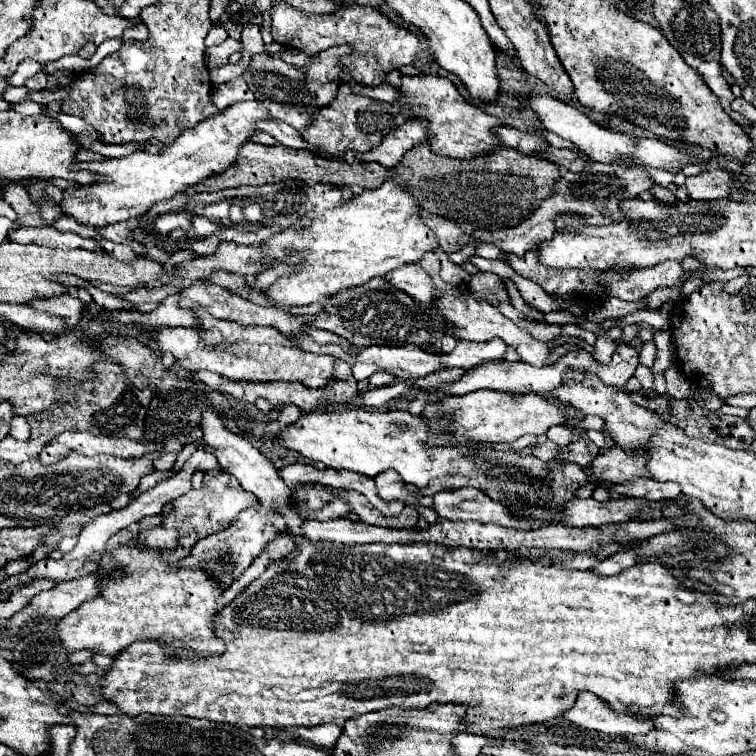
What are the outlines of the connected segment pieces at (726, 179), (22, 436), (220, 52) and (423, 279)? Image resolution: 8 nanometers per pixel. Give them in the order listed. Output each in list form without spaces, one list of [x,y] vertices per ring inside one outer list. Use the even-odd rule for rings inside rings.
[[[709,169],[685,179],[685,189],[694,200],[712,201],[719,197],[729,197],[731,187],[731,177],[723,169]]]
[[[15,415],[13,421],[11,421],[9,435],[19,439],[19,441],[27,441],[29,439],[29,423],[27,423],[27,419],[21,417],[21,415]]]
[[[227,37],[225,43],[221,45],[213,46],[211,49],[207,49],[207,55],[205,55],[205,63],[208,69],[221,67],[227,63],[227,57],[235,51],[243,51],[243,43],[239,43],[237,39],[233,37]]]
[[[403,265],[393,273],[387,273],[385,279],[399,291],[409,293],[417,301],[433,303],[435,301],[435,285],[431,277],[419,265]]]

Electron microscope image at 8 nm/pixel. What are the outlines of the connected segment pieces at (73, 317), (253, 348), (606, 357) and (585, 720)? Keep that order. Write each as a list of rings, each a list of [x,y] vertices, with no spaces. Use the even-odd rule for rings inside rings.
[[[69,293],[59,295],[59,297],[51,297],[51,299],[35,299],[29,305],[35,309],[41,309],[41,311],[65,317],[69,327],[75,327],[81,319],[81,313],[83,313],[83,303]]]
[[[195,311],[201,317],[201,331],[189,327],[175,329],[159,329],[155,333],[155,345],[159,351],[169,351],[183,369],[187,371],[215,371],[233,381],[301,381],[305,387],[325,387],[333,379],[333,363],[331,355],[313,355],[291,339],[287,339],[277,329],[265,326],[239,325],[235,321],[221,321],[211,317],[205,311]],[[213,343],[229,343],[227,349],[209,349]]]
[[[601,335],[601,337],[597,337],[597,343],[593,347],[593,355],[597,361],[609,363],[611,355],[615,353],[615,347],[617,347],[617,343],[609,335]]]
[[[585,691],[577,695],[575,707],[565,713],[565,719],[577,727],[607,733],[607,735],[645,735],[653,729],[653,719],[637,719],[633,715],[617,715],[611,705],[603,705],[603,701]]]

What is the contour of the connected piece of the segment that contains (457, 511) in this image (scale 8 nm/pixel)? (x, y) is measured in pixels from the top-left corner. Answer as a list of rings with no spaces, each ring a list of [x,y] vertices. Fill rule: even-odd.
[[[475,487],[455,489],[453,493],[449,491],[435,493],[433,509],[439,513],[439,517],[449,521],[479,521],[479,523],[497,523],[515,529],[531,529],[529,523],[515,519],[509,513],[509,509],[489,499],[483,491]]]

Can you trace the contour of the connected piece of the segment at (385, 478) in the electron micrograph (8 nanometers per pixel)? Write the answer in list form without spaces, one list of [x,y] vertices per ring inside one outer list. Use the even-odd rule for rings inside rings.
[[[381,471],[377,477],[373,477],[375,481],[375,487],[379,491],[379,495],[385,499],[385,501],[391,501],[391,499],[399,499],[399,501],[405,501],[409,505],[417,505],[417,497],[407,493],[405,489],[405,483],[401,481],[401,477],[395,473],[395,471]]]

